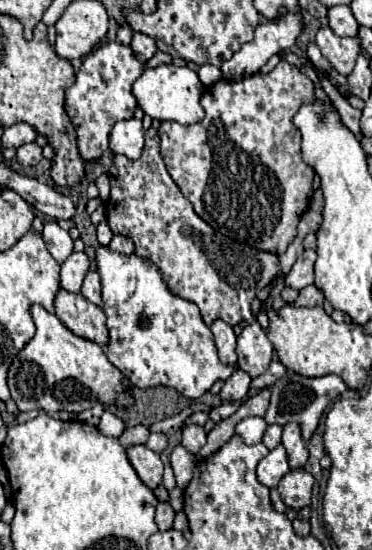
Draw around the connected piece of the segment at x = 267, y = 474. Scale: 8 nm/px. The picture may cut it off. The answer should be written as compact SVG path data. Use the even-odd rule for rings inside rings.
M276 446L274 450L268 452L268 456L264 456L260 462L258 462L258 482L268 486L268 488L274 488L278 486L280 478L290 472L288 468L288 458L286 458L286 450L284 446Z

